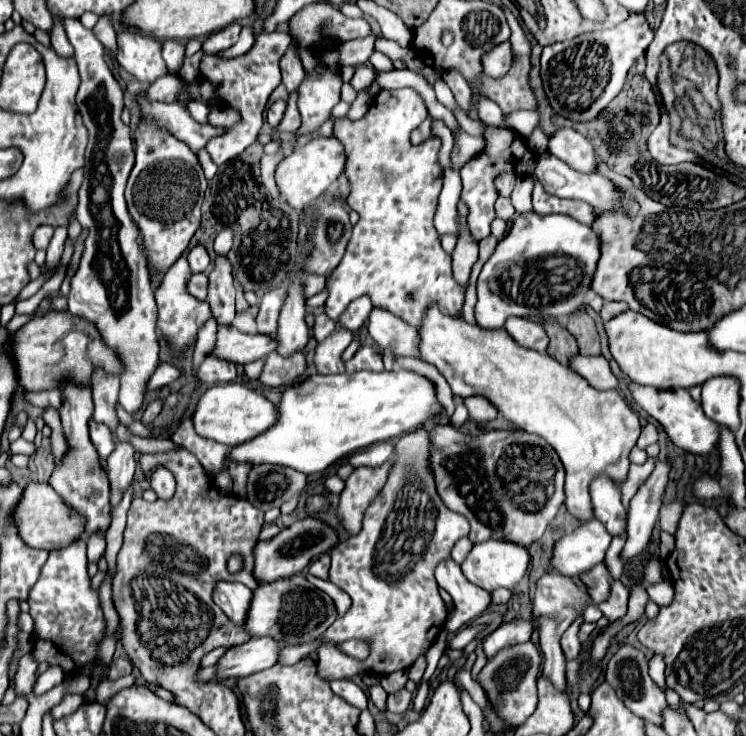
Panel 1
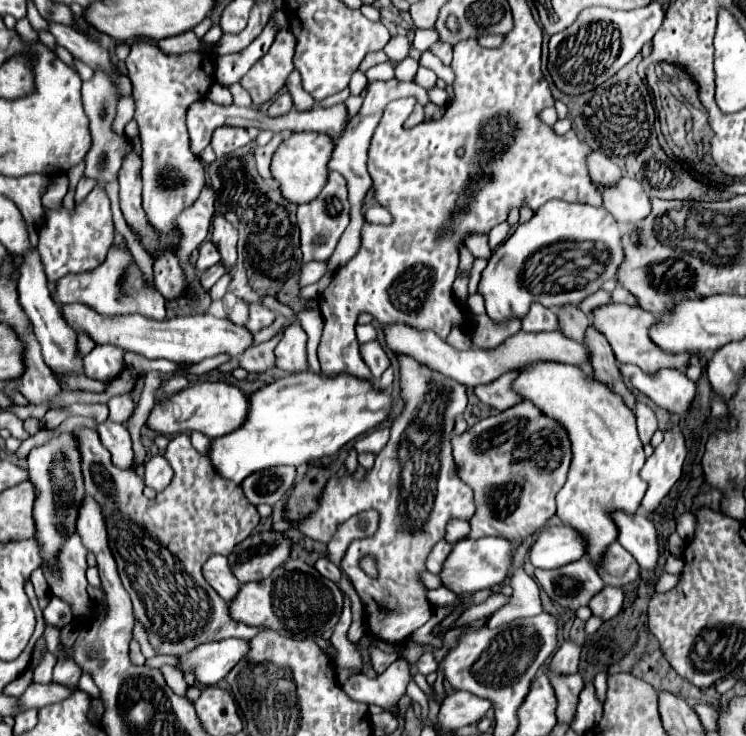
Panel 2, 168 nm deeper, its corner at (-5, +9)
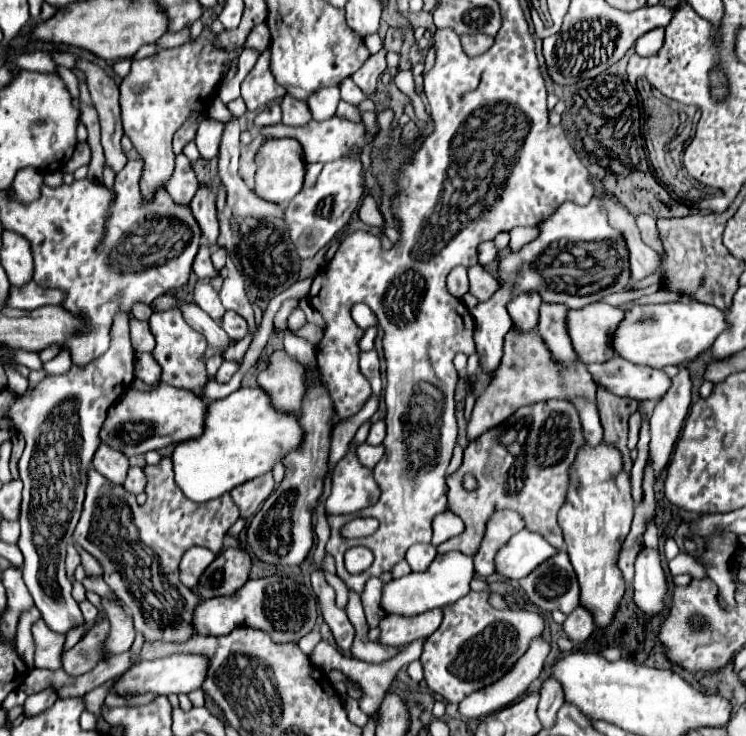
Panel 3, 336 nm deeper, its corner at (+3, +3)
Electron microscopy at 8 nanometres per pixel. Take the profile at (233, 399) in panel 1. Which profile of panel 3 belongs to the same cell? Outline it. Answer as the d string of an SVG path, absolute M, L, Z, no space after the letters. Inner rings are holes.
M163 382L153 392L125 392L107 412L107 420L101 428L101 442L125 452L127 458L145 454L149 450L163 450L171 444L185 442L185 438L197 438L201 426L205 426L205 406L209 402L189 390L165 386Z

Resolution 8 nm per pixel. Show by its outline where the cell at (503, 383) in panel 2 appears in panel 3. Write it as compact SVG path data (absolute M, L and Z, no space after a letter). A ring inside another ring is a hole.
M511 330L505 338L503 360L501 360L499 368L495 370L491 384L483 390L483 394L477 396L477 402L475 402L475 408L471 412L471 420L467 426L467 438L469 440L477 438L485 430L489 430L489 428L497 426L499 422L503 422L505 418L509 418L513 414L513 410L517 410L521 406L545 402L551 398L567 400L567 398L575 398L575 396L587 396L591 400L595 400L595 382L593 382L591 374L587 372L587 368L583 364L573 364L569 368L563 368L553 360L547 346L535 332L517 334L515 330Z

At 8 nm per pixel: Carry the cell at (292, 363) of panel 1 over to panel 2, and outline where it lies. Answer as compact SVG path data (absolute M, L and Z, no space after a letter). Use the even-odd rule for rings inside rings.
M281 330L271 340L259 346L249 346L239 358L239 368L245 368L247 372L265 372L267 368L273 368L273 360L275 360L273 350L279 340L281 340Z

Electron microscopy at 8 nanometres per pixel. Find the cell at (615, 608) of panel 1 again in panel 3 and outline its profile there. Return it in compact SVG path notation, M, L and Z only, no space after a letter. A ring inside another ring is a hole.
M577 606L577 608L567 616L567 620L565 620L565 624L563 624L565 634L567 634L573 642L583 642L583 640L587 640L587 638L591 636L593 628L595 628L593 614L591 614L587 608L583 608L583 606Z

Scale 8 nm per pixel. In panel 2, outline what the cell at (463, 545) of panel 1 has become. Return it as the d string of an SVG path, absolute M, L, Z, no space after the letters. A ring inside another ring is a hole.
M451 520L447 524L447 530L445 530L445 540L449 540L449 544L465 538L469 534L469 522L467 520Z

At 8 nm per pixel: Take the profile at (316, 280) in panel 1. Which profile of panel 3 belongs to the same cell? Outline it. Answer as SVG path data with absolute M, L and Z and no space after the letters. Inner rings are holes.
M225 312L223 316L223 328L233 340L241 340L247 334L247 322L237 312Z

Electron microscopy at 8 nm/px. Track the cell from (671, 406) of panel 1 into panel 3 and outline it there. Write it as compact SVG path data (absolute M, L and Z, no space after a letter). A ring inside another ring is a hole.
M613 358L603 364L589 364L587 370L595 382L601 382L609 392L633 400L661 400L671 384L663 370L637 366L623 358Z

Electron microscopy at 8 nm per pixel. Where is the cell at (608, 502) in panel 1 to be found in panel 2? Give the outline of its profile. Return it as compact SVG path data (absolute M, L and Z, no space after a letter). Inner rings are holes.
M623 512L613 516L619 528L619 544L627 548L635 556L641 568L655 570L659 562L659 544L657 544L657 530L655 524L643 516L625 516Z

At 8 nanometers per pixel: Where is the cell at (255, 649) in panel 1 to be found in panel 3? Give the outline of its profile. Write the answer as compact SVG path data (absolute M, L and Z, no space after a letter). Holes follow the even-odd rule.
M171 654L165 658L155 658L155 660L143 660L141 664L133 666L129 672L121 676L121 680L115 684L117 694L145 694L145 692L155 692L155 694L189 694L193 690L199 690L201 684L205 682L205 674L209 668L209 658L203 658L199 654Z

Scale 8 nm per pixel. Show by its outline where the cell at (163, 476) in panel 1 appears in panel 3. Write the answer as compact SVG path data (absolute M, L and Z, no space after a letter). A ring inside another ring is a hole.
M133 466L133 468L129 470L127 480L123 482L123 486L125 486L125 490L129 490L129 492L133 492L133 494L141 494L141 492L145 492L145 486L147 486L147 476L145 476L143 468Z

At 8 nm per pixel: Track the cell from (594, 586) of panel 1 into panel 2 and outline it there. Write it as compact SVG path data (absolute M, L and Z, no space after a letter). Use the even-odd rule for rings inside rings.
M613 542L597 566L597 572L605 584L619 588L639 576L639 564L619 542Z

